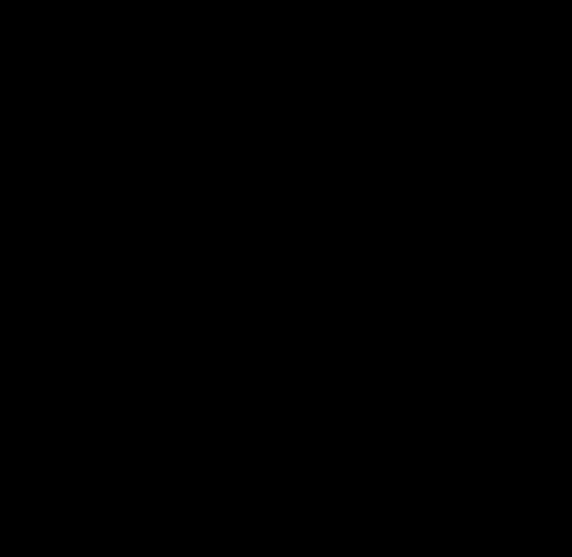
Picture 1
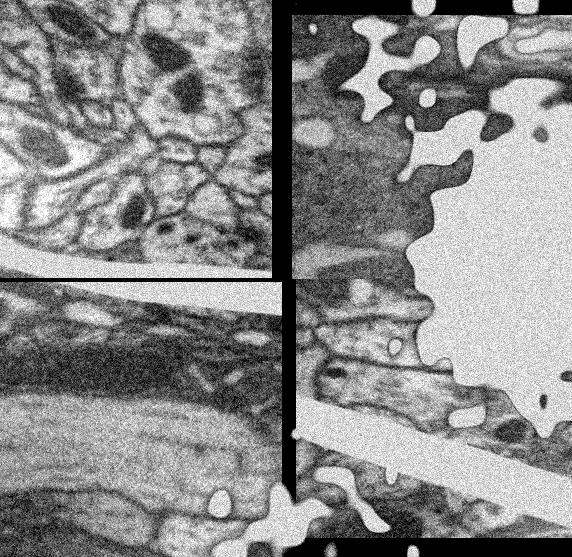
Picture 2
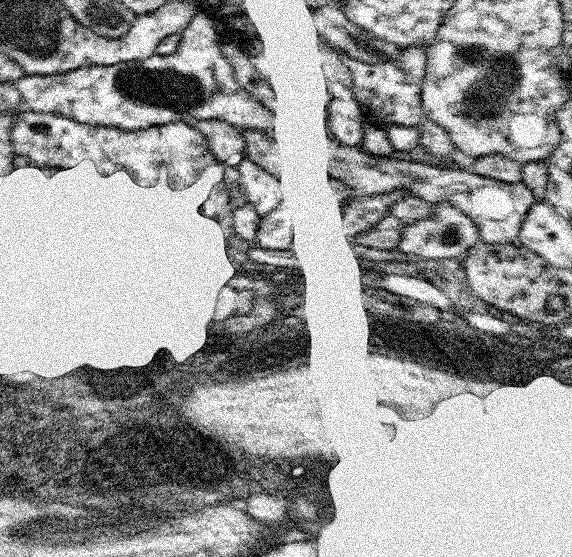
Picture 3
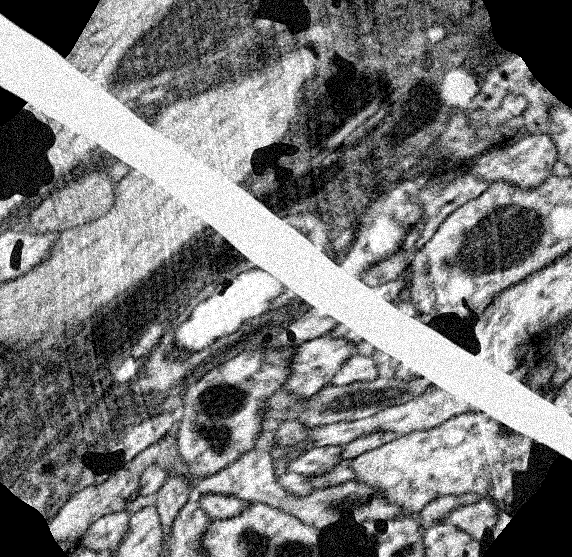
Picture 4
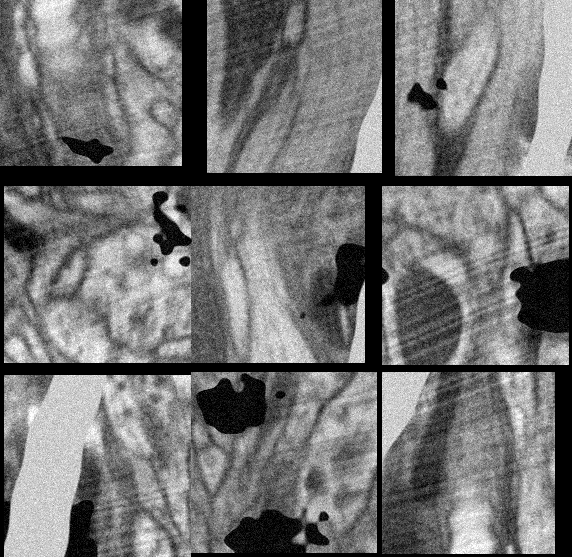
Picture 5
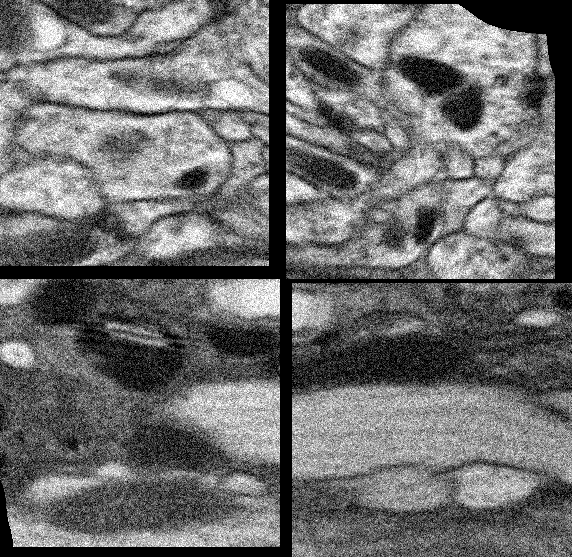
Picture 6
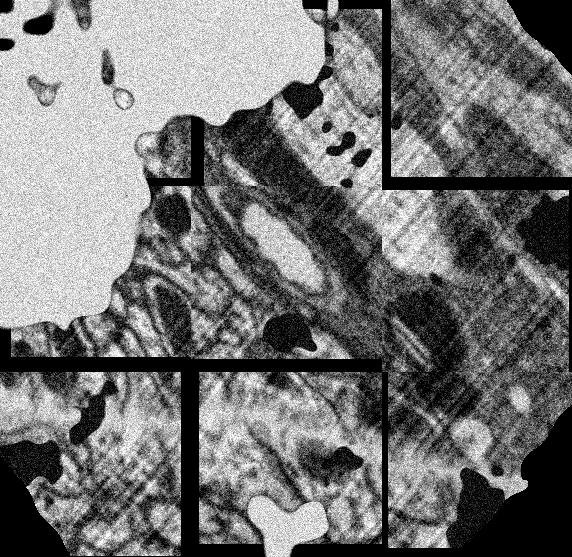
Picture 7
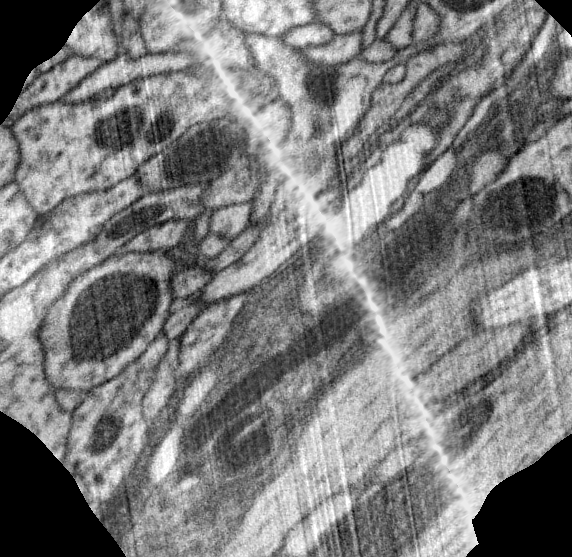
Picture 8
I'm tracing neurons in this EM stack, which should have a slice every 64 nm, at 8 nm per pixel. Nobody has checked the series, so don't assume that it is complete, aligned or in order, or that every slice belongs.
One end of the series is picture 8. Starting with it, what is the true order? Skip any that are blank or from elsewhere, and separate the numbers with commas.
8, 5, 4, 7, 6, 2, 3

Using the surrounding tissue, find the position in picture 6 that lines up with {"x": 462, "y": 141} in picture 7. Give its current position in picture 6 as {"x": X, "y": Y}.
{"x": 233, "y": 486}

